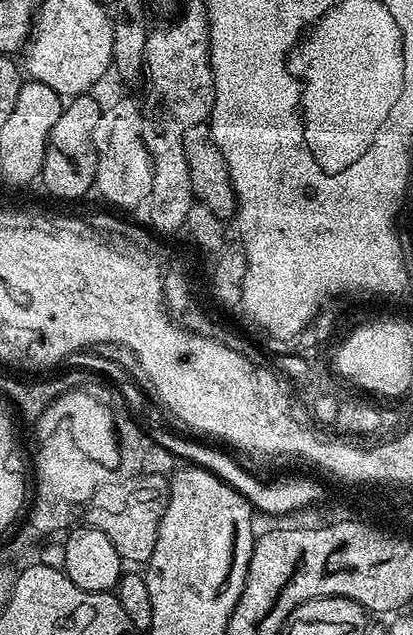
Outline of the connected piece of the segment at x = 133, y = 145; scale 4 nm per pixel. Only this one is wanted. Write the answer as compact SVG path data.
M124 96L117 104L100 113L93 128L93 144L97 152L94 189L107 202L127 210L148 201L153 188L153 164L143 139L143 112L140 103Z

